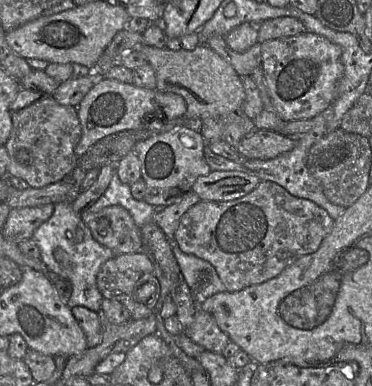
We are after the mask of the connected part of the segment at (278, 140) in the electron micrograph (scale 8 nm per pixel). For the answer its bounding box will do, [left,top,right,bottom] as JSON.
[236,130,296,160]

